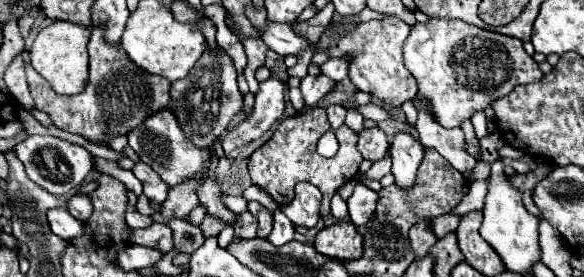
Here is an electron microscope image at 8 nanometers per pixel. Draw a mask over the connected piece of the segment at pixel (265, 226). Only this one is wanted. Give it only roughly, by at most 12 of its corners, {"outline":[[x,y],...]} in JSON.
{"outline":[[257,202],[249,212],[257,218],[257,236],[267,238],[273,230],[273,214]]}

